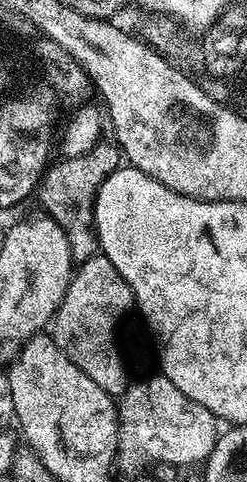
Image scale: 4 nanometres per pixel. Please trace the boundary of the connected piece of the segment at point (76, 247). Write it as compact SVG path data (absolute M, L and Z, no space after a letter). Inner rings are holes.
M97 141L92 149L80 156L51 162L36 188L36 199L42 202L41 210L64 229L75 261L90 259L99 250L98 232L94 229L94 199L100 185L104 185L106 178L124 163L121 147L117 142L109 142Z

